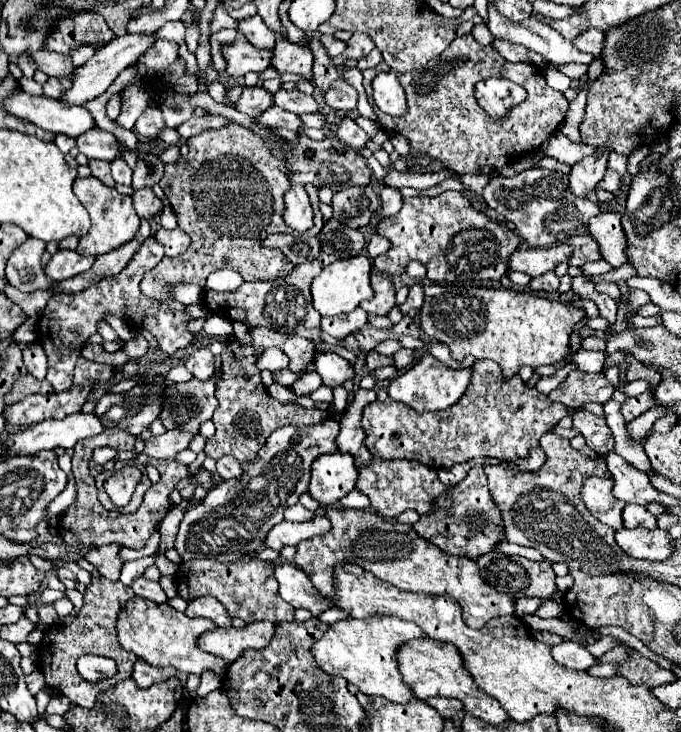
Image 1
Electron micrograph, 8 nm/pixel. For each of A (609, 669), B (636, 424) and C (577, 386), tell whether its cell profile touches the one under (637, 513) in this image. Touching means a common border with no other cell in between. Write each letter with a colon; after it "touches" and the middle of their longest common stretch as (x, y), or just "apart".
A: apart
B: apart
C: apart

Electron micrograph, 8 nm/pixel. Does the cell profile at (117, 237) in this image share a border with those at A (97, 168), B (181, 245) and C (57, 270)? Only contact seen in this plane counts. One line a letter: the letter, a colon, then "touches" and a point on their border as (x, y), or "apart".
A: touches (101, 181)
B: apart
C: touches (84, 255)

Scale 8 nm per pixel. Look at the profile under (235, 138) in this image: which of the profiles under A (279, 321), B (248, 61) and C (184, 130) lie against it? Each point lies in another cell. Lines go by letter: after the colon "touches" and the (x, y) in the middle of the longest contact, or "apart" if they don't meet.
A: touches (270, 280)
B: apart
C: touches (206, 130)

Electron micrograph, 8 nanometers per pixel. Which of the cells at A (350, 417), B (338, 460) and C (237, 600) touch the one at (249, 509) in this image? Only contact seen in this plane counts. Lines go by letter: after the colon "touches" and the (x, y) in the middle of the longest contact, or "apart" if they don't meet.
A: touches (337, 434)
B: touches (311, 465)
C: touches (238, 558)

